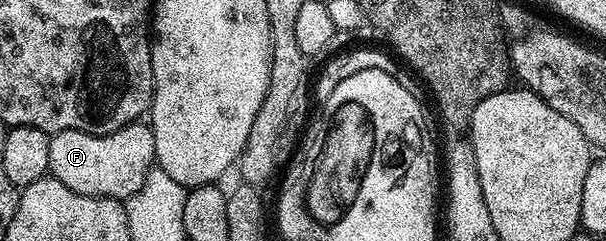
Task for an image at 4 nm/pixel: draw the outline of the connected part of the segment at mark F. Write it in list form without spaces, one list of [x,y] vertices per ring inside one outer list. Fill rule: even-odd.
[[[146,121],[129,123],[107,135],[59,131],[50,135],[49,174],[68,185],[72,193],[127,201],[140,190],[145,178],[156,167],[155,153],[156,141],[150,124]]]

